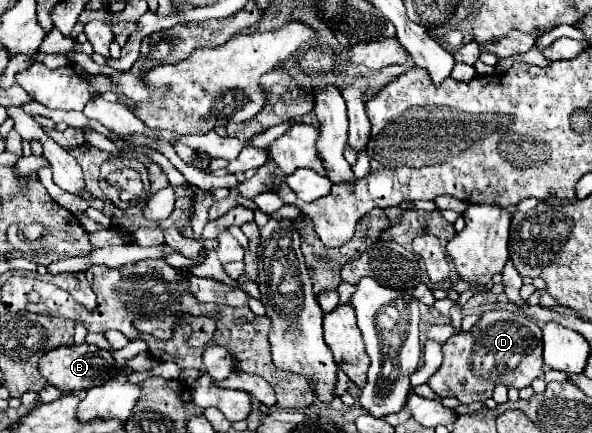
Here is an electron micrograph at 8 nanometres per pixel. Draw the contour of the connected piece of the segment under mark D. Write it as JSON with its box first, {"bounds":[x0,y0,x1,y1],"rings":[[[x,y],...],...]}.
{"bounds":[427,311,543,403],"rings":[[[487,311],[471,331],[453,335],[443,345],[443,365],[427,381],[439,397],[455,397],[461,403],[483,401],[493,395],[497,383],[523,389],[535,377],[543,377],[541,329],[519,311]]]}

